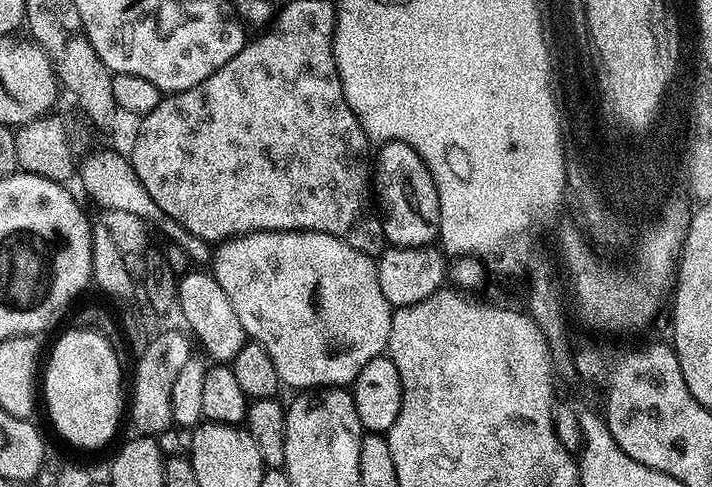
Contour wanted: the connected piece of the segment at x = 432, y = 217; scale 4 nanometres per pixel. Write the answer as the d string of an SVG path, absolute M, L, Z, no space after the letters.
M385 140L374 152L374 196L384 222L384 238L398 248L422 248L440 235L440 207L434 178L406 142Z

